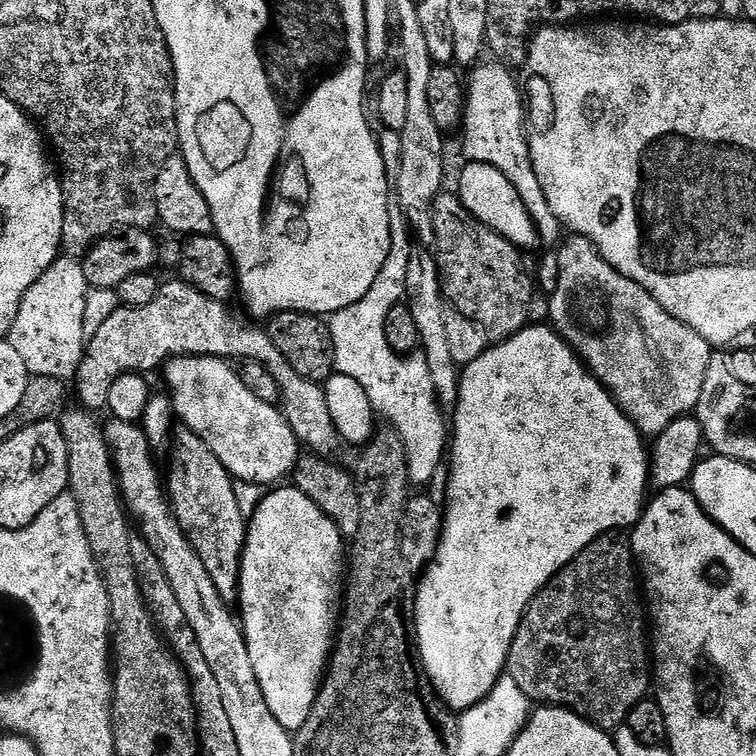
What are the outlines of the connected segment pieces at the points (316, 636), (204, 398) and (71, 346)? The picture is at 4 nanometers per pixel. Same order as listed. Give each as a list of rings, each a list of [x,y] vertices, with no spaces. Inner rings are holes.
[[[276,486],[271,489],[269,496],[264,496],[260,500],[260,505],[256,508],[256,513],[251,513],[247,521],[248,536],[244,539],[244,553],[240,559],[240,587],[238,589],[238,605],[240,604],[239,623],[244,631],[245,644],[248,646],[250,660],[253,663],[254,675],[261,686],[261,693],[268,703],[270,714],[274,716],[278,723],[284,727],[285,731],[294,734],[310,718],[310,710],[316,701],[316,695],[320,692],[320,686],[324,678],[325,671],[330,659],[330,649],[334,644],[334,621],[338,616],[338,605],[342,600],[342,577],[346,572],[346,540],[340,537],[337,521],[313,502],[300,488],[295,486]]]
[[[176,356],[163,365],[164,380],[168,383],[166,389],[170,397],[175,415],[180,418],[183,427],[189,428],[226,466],[233,481],[245,480],[248,484],[268,484],[276,486],[281,483],[284,475],[291,473],[296,467],[297,460],[302,455],[302,445],[296,439],[294,430],[288,425],[284,413],[274,403],[267,404],[260,396],[255,396],[244,385],[244,380],[231,368],[227,359],[214,356]]]
[[[61,254],[53,264],[26,290],[22,302],[18,306],[18,322],[24,326],[24,352],[20,356],[64,356],[64,364],[80,364],[86,347],[86,337],[83,332],[83,322],[88,317],[86,298],[90,285],[84,276],[84,265],[75,255]]]

